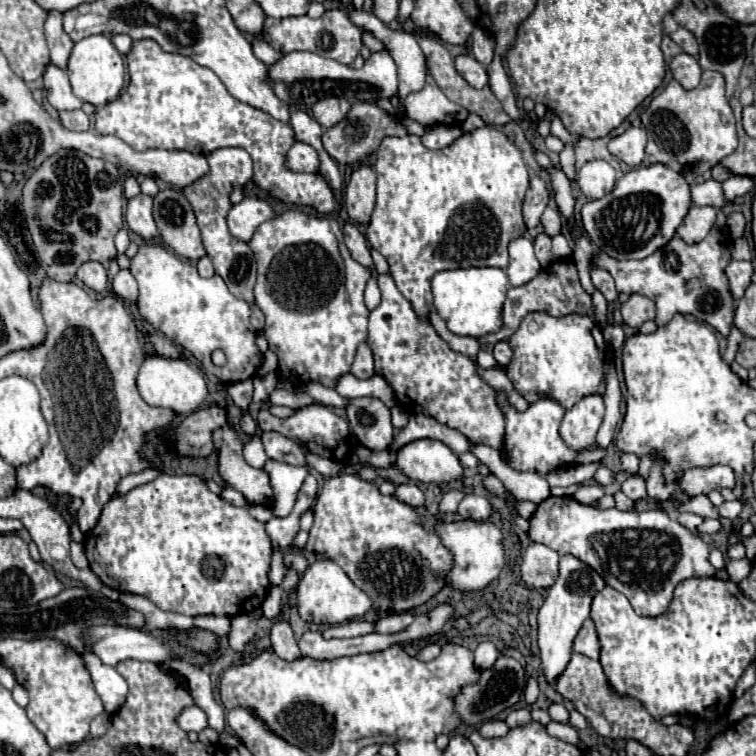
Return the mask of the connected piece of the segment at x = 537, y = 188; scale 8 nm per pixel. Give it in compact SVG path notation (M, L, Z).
M531 178L531 186L527 190L525 202L523 202L523 216L527 228L535 228L539 224L539 218L549 202L549 190L541 178Z

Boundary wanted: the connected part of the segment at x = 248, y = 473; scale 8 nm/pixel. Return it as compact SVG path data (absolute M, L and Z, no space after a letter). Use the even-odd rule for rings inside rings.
M225 424L217 432L217 472L227 486L241 492L249 504L271 508L275 494L265 468L253 468L243 458L243 438L231 424Z

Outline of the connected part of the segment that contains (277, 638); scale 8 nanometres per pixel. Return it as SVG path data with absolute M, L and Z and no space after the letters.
M277 618L271 626L271 644L273 644L273 650L285 660L295 660L301 656L291 624L283 618Z

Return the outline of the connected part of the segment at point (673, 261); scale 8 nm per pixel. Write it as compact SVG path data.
M713 226L709 236L699 244L685 244L681 238L673 236L673 240L657 250L655 254L643 260L615 260L609 254L599 254L595 260L597 266L603 266L615 278L617 292L627 294L643 294L657 304L659 326L667 324L675 312L691 314L701 322L711 324L723 336L729 336L733 326L735 298L729 290L729 280L725 276L725 268L731 262L731 242L725 228Z

